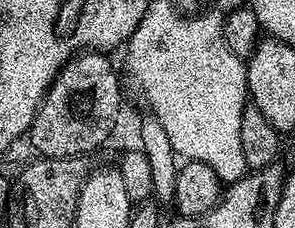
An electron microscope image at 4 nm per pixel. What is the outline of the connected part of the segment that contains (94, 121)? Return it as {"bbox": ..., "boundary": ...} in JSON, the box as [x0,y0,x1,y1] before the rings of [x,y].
{"bbox":[27,51,121,157],"boundary":[[[86,51],[74,55],[58,70],[27,132],[40,157],[82,157],[108,138],[121,104],[119,78],[108,58],[98,51]]]}

